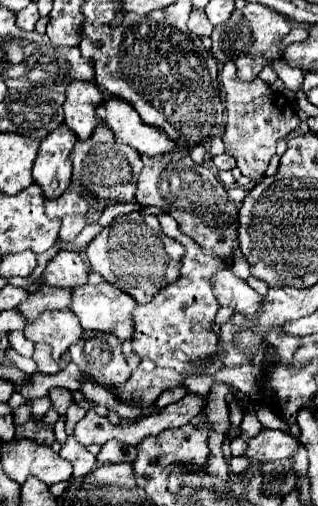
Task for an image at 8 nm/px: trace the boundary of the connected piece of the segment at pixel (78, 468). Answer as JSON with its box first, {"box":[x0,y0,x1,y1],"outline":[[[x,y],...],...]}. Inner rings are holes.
{"box":[60,436,96,476],"outline":[[[68,436],[66,444],[60,450],[60,456],[64,460],[72,462],[72,466],[74,466],[74,474],[72,476],[86,476],[88,472],[94,470],[94,464],[96,464],[96,456],[90,454],[86,450],[86,446],[78,444],[74,436]]]}

